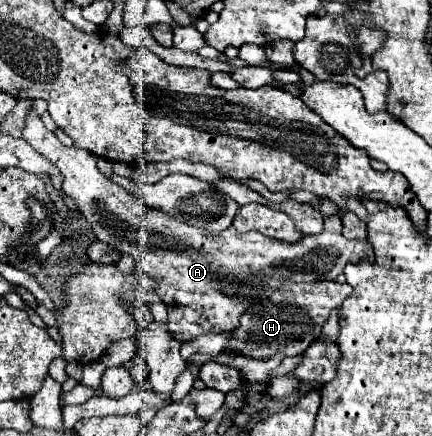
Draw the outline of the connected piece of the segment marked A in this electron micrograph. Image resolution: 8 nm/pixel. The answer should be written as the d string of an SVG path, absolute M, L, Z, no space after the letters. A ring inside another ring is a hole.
M33 110L27 112L23 138L59 168L63 178L61 190L91 224L97 240L131 254L137 272L147 272L161 280L157 288L159 298L169 310L169 330L179 340L205 332L233 330L241 314L261 304L261 296L275 294L285 282L335 280L347 264L361 260L373 262L373 246L367 240L347 240L335 232L309 234L299 242L275 240L261 232L237 234L233 228L213 234L179 222L159 210L149 210L141 198L133 198L125 188L105 178L97 170L97 156L89 150L63 146ZM223 272L227 272L227 292L219 290L219 280L225 278Z

